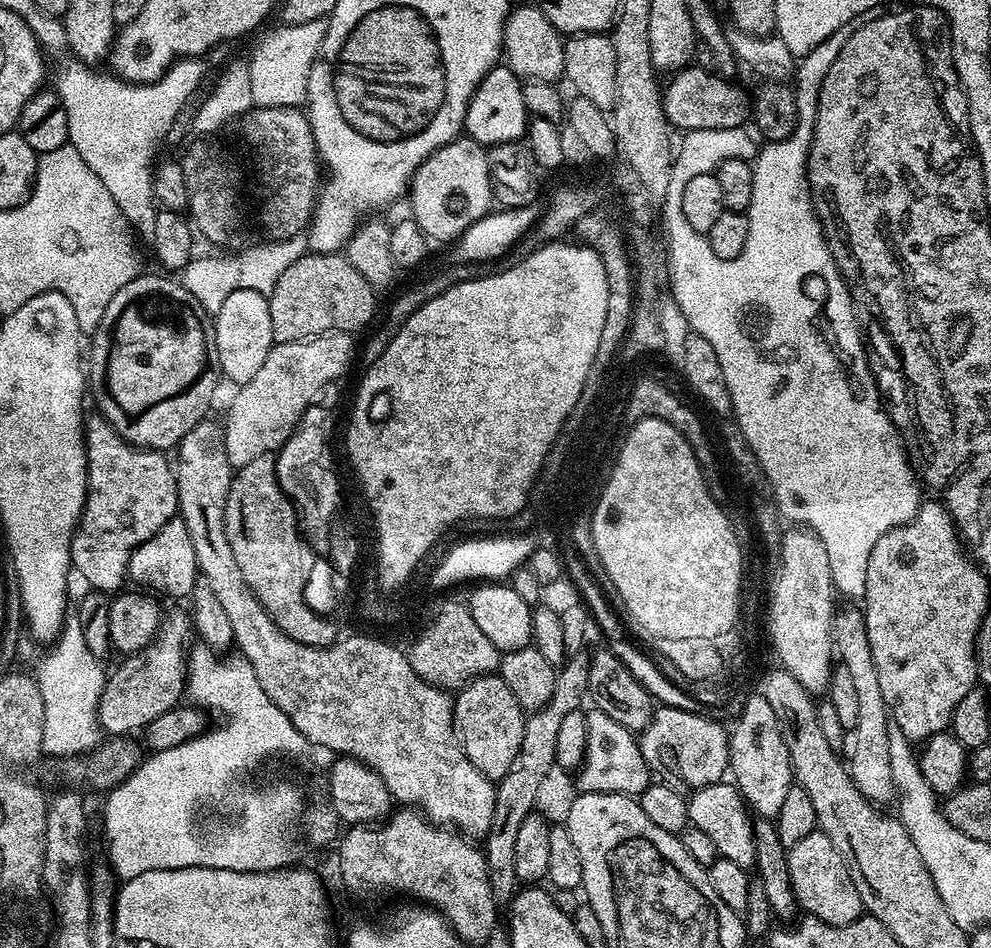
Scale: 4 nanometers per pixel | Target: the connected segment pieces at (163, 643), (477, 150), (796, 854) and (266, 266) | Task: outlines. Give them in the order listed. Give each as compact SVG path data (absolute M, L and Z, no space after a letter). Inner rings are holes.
M187 611L172 612L169 616L167 613L161 619L156 636L149 644L139 652L123 657L124 661L117 666L116 673L113 676L111 673L104 681L102 698L98 702L98 722L101 733L112 738L134 734L130 732L139 733L147 724L154 722L154 718L158 718L158 714L166 714L185 699L188 686L188 657L186 653L190 648L188 632L190 636L190 616Z
M457 138L430 154L430 158L426 158L413 174L406 200L412 203L411 219L415 220L429 241L459 240L468 227L487 216L494 204L485 145Z
M817 830L806 834L802 842L788 849L788 865L792 889L799 907L807 915L818 918L830 926L846 926L860 919L864 912L864 903L861 902L856 889L852 869L848 867L848 862L838 850L838 846L830 842L825 832Z
M299 235L289 240L264 242L261 248L248 248L229 260L224 256L204 256L201 260L200 257L194 258L185 268L179 269L178 283L190 294L194 294L194 298L198 298L198 302L209 314L214 314L222 306L222 302L226 302L226 298L234 294L234 290L249 288L255 292L272 293L278 278L282 278L282 270L298 262L298 258L302 258L308 251L307 239Z

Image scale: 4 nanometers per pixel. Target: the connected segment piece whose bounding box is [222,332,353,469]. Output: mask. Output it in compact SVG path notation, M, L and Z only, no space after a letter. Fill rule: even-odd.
M330 332L310 340L273 343L258 374L235 389L236 397L228 408L228 421L222 424L224 453L233 469L254 462L254 458L280 451L299 419L324 396L324 388L337 383L347 370L352 360L352 340L349 333Z

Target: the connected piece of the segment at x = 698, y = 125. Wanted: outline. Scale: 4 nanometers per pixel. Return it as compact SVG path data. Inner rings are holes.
M698 66L681 68L662 88L664 113L673 129L692 131L730 132L740 130L750 120L750 96L731 79L716 77ZM747 122L747 123L746 123Z

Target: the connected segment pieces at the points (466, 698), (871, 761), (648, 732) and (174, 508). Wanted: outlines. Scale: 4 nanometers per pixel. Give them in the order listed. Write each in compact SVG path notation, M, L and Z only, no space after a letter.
M500 675L479 676L455 693L454 715L466 758L470 758L470 762L474 762L488 780L500 781L510 770L522 746L526 713L518 698L510 694Z
M859 607L844 608L834 616L834 648L838 653L839 663L850 670L855 684L856 696L859 699L857 726L854 729L856 745L852 748L852 761L846 767L853 782L877 806L888 806L897 799L894 780L891 778L889 739L887 726L890 713L882 698L882 689L878 682L878 666L874 666L874 654L870 650L870 638L866 630L864 613Z
M663 706L653 711L651 722L638 736L644 761L653 773L665 768L678 779L685 780L692 790L719 784L729 775L729 729L724 729L718 721L711 720L706 715Z
M92 414L87 417L84 442L88 453L88 493L84 499L84 513L72 537L72 568L75 575L77 572L88 583L89 589L116 594L125 587L128 563L134 550L138 550L142 542L162 530L162 526L177 515L180 492L176 489L173 465L165 453L153 452L151 448L135 448L133 444L126 443L103 416Z

